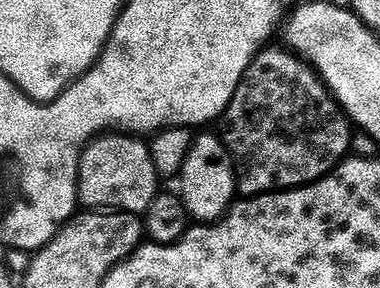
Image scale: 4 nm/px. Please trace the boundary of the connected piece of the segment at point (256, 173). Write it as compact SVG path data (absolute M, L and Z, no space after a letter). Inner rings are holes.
M264 48L255 55L221 119L223 145L237 167L237 190L243 196L294 190L296 186L316 182L348 157L347 149L351 146L352 123L331 91L323 85L323 79L298 57L282 49L271 49Z

